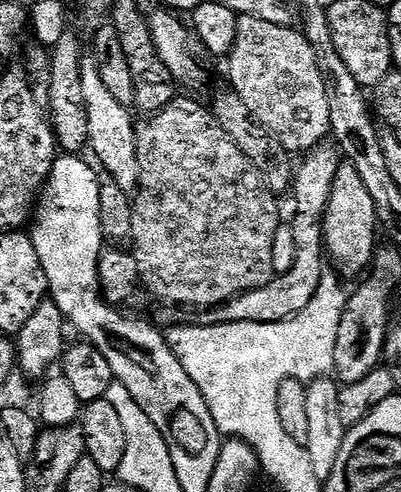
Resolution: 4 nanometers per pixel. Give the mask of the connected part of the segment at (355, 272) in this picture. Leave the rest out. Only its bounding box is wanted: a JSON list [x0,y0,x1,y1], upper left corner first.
[323,163,379,281]

